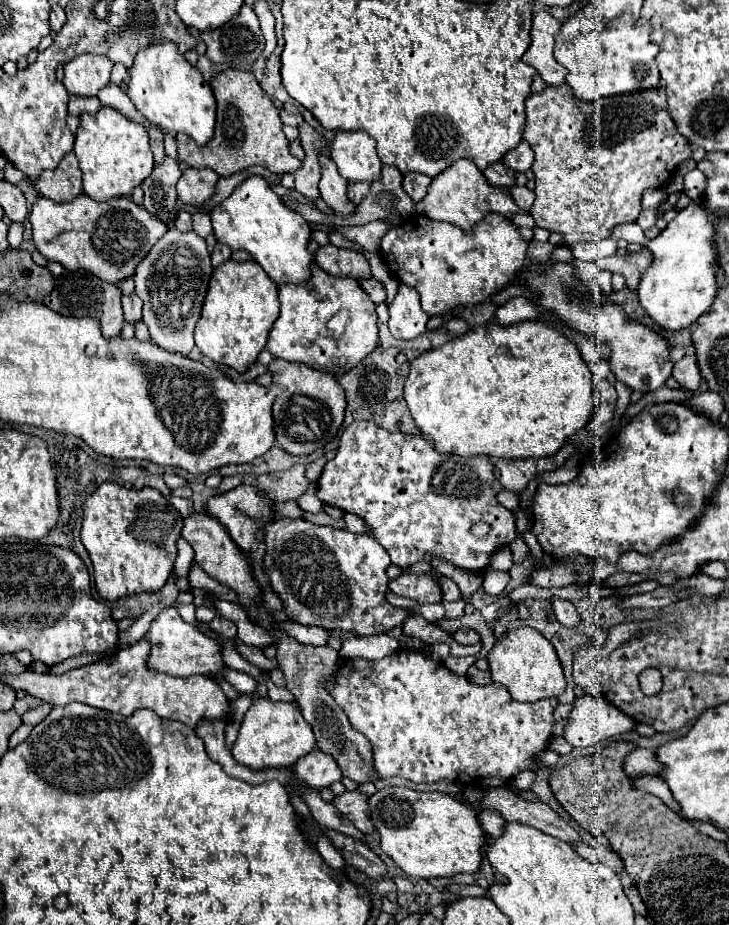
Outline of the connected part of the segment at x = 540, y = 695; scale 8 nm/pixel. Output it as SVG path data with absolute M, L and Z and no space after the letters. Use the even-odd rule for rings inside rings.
M521 627L507 631L503 639L495 641L487 661L491 679L505 685L515 701L539 701L545 697L557 697L565 689L565 677L555 647L537 629Z

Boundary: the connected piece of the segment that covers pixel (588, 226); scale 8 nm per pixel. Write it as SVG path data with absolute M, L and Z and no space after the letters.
M547 85L543 93L527 97L525 141L535 151L535 203L531 215L537 227L549 233L561 233L563 243L571 247L579 241L607 239L615 225L635 223L639 217L641 195L645 189L663 187L675 173L677 165L691 159L689 141L679 135L667 111L665 87L661 91L639 91L637 95L617 95L581 103L567 85Z

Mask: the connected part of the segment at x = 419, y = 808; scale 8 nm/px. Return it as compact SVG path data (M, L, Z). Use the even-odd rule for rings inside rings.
M383 787L369 797L371 821L379 833L381 849L407 873L419 879L449 877L455 873L475 873L481 867L481 849L485 847L485 831L479 825L477 813L451 795L413 791L407 787Z

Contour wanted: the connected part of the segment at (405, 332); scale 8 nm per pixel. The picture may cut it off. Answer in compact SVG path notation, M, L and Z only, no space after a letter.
M399 283L397 297L389 305L389 329L391 335L397 339L415 339L425 333L429 317L421 311L419 295L413 287Z

